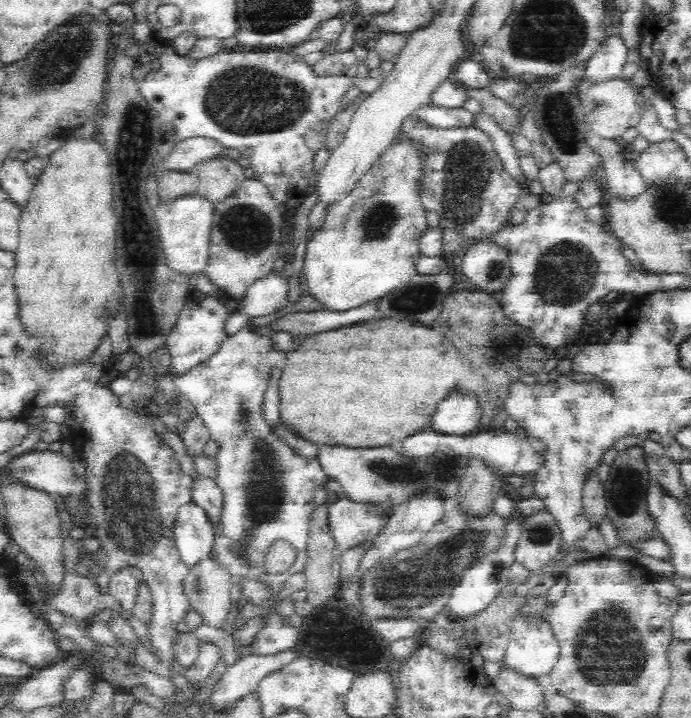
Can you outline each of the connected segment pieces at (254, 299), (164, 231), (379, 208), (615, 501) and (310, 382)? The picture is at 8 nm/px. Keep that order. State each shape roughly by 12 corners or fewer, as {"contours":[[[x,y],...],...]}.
{"contours":[[[273,272],[253,282],[241,312],[268,316],[288,305],[288,280]],[[198,194],[154,208],[172,270],[208,264],[214,205]],[[396,136],[308,241],[324,309],[418,274],[427,152]],[[643,443],[620,450],[603,485],[614,536],[657,536]],[[408,320],[310,334],[280,422],[385,447],[456,386],[456,347]]]}

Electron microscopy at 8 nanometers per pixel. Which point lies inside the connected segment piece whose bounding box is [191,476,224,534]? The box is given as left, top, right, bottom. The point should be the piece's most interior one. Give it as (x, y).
(206, 493)

